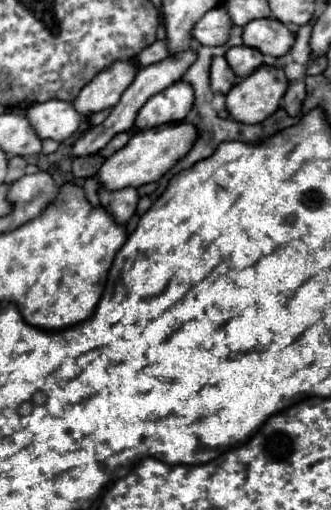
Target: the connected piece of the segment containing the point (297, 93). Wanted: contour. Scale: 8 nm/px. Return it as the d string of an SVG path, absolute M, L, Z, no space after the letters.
M291 83L283 101L281 101L281 107L287 111L289 117L297 117L301 113L301 107L303 107L303 101L305 101L305 83Z

